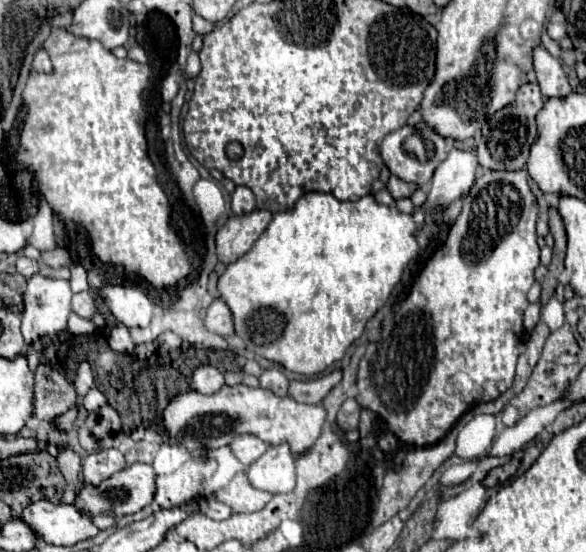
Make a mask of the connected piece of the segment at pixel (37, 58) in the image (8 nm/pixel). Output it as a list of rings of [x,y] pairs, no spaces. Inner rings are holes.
[[[44,50],[34,54],[34,70],[36,72],[44,72],[44,74],[52,72],[52,62],[50,62],[50,58],[48,58],[48,54]]]

